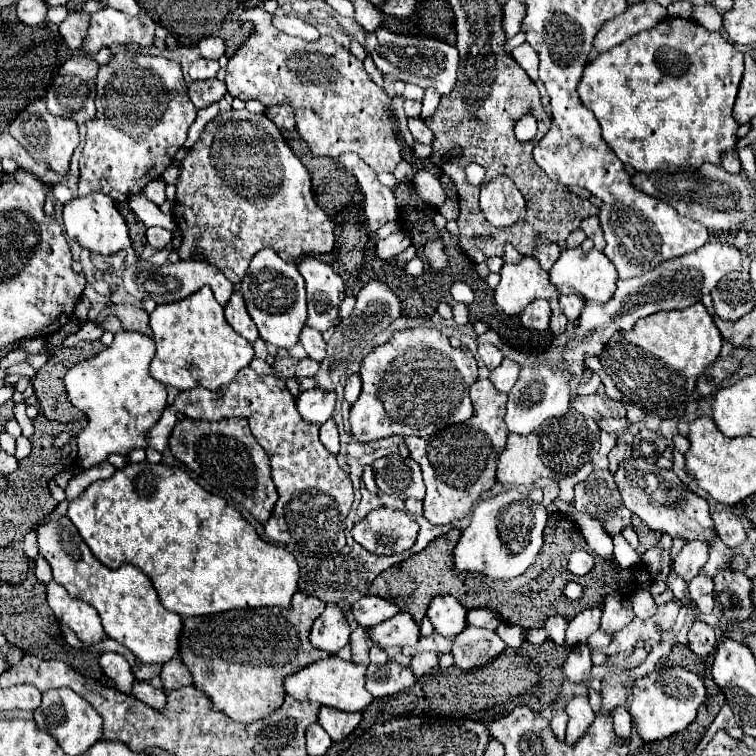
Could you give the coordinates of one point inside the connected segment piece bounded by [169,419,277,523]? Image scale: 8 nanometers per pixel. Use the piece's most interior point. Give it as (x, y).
(224, 453)

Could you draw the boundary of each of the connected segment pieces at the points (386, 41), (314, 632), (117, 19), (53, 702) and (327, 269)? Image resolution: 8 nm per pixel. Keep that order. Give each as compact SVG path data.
M377 29L375 33L365 33L365 35L367 35L367 51L371 53L377 69L383 75L389 75L405 83L415 83L423 89L433 87L441 95L447 95L455 87L459 51L453 45L447 45L431 37L397 35L397 33L391 33L389 29Z
M329 603L325 613L319 615L311 629L311 643L331 655L349 643L349 623L339 605Z
M103 7L91 15L91 29L81 53L93 55L101 47L113 43L139 43L141 47L153 45L155 23L147 13L131 17L123 11Z
M69 687L51 689L51 691L43 693L43 705L39 705L39 709L35 711L35 723L43 731L51 733L57 739L59 747L67 755L81 755L81 753L85 753L93 743L97 743L101 739L101 733L103 733L103 719L101 719L101 715L83 697L79 697Z
M313 257L299 263L299 273L307 283L307 325L317 331L335 327L341 321L339 305L345 297L343 279L331 265Z

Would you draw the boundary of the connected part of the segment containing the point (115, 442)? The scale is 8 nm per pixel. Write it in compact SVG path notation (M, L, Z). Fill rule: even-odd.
M119 331L115 341L99 355L77 363L65 375L69 401L81 407L89 417L87 427L79 433L79 465L83 469L105 461L111 453L127 455L133 449L147 447L147 433L161 419L167 407L167 389L149 375L149 363L155 355L151 337L139 331Z

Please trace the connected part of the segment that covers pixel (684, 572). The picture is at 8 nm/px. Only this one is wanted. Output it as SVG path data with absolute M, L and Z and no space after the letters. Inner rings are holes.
M689 541L675 559L675 571L681 579L691 581L709 559L709 545L703 541Z

